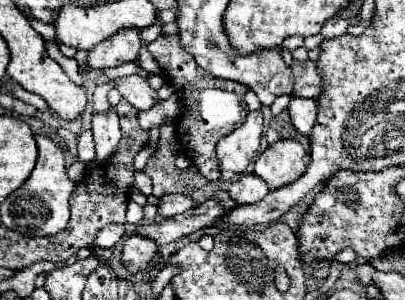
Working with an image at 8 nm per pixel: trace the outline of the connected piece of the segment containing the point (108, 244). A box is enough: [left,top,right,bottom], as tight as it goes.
[77,225,125,259]

